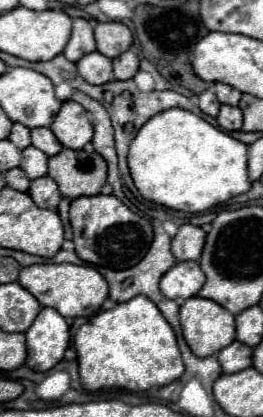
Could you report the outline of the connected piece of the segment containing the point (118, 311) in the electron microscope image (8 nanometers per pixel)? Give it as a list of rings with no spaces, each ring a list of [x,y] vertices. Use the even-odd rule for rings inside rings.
[[[143,295],[93,315],[75,333],[73,349],[77,351],[81,387],[87,391],[127,389],[139,393],[169,385],[183,375],[183,361],[173,329],[155,303]]]

